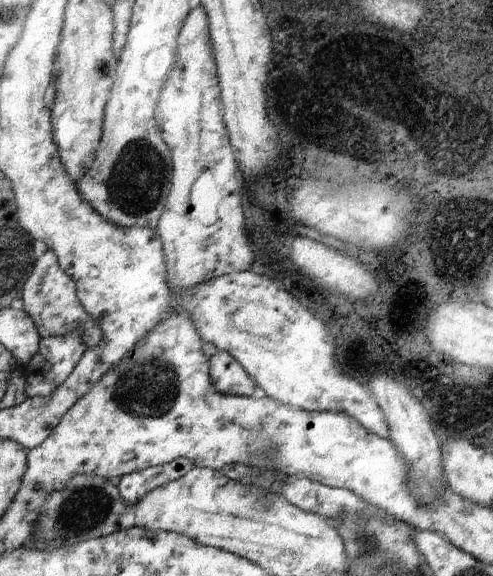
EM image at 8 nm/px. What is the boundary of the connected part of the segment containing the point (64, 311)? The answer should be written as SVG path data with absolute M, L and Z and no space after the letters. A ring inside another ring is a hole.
M48 249L42 256L35 258L35 266L29 278L25 281L21 299L24 302L24 311L37 328L41 338L48 336L62 336L69 334L71 324L84 326L86 334L86 346L96 348L102 340L104 334L94 322L94 318L84 311L78 296L76 295L76 284L60 269L58 260L52 250Z

